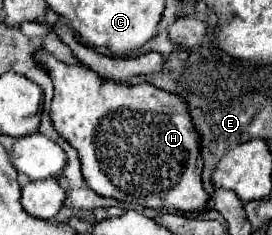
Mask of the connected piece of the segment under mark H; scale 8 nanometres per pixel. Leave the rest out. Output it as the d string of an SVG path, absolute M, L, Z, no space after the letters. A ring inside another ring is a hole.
M53 26L51 32L55 32L73 50L79 62L89 66L63 64L47 50L39 50L35 54L55 84L55 96L51 102L53 126L79 152L83 178L89 188L99 196L153 210L205 210L207 192L201 182L201 144L187 110L187 102L177 94L159 90L147 82L121 86L131 84L131 78L163 70L165 56L149 52L133 60L115 60L77 42L67 26Z

